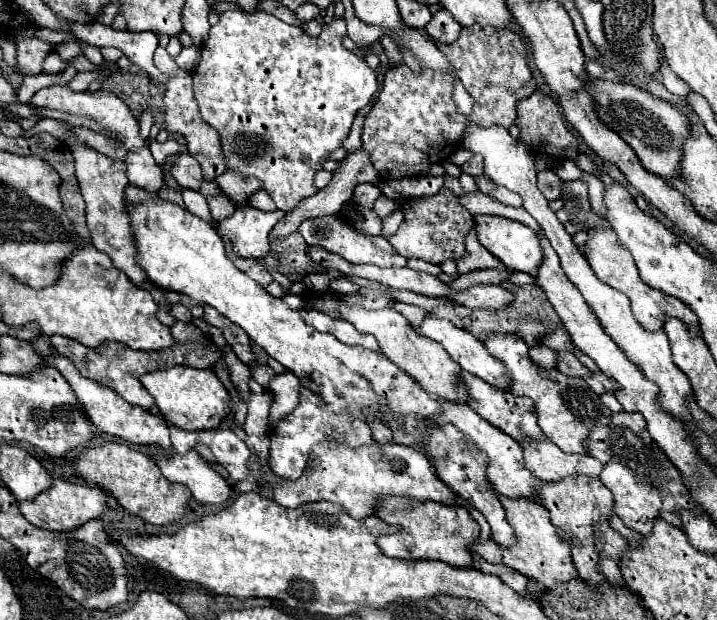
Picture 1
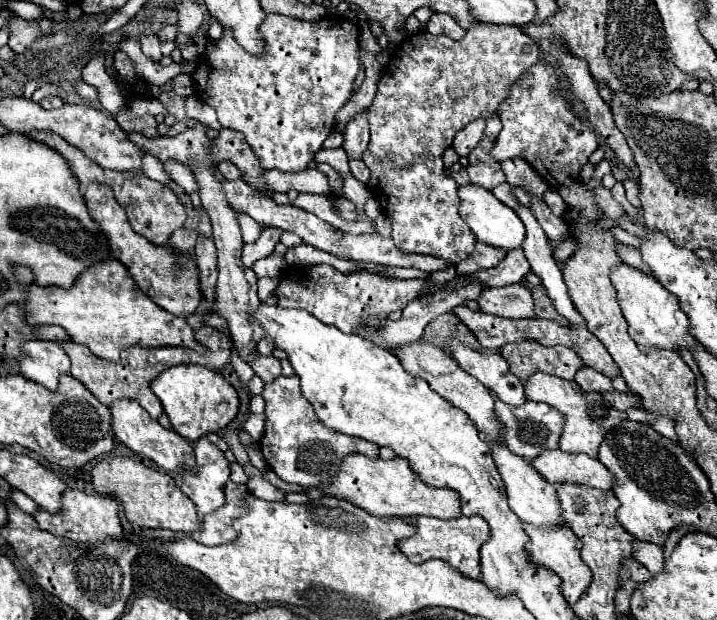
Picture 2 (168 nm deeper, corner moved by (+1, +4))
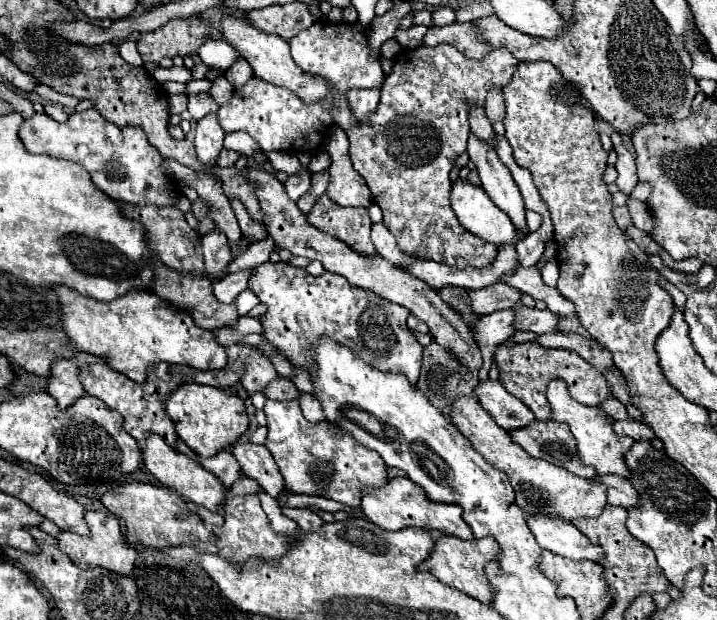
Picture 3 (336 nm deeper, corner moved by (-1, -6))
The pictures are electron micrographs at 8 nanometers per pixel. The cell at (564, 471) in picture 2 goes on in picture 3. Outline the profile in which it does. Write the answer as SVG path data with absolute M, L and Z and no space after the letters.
M604 475L604 477L596 477L596 481L606 483L606 487L608 487L608 503L610 505L620 505L624 509L636 507L638 493L634 493L634 487L632 487L632 483L628 479L614 477L614 475Z

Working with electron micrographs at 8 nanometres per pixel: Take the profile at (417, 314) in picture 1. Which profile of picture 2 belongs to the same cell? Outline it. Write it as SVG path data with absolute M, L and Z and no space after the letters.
M474 283L474 285L462 287L462 289L442 289L442 291L436 291L436 293L432 293L432 295L426 295L426 297L420 297L420 299L410 301L410 303L404 307L404 311L402 311L402 319L398 319L398 321L386 319L386 321L384 321L384 327L382 327L380 331L376 331L376 329L370 331L368 327L360 327L360 329L354 329L354 333L360 335L360 337L364 337L364 339L370 339L372 343L382 345L384 349L398 347L398 345L408 343L408 341L418 341L418 339L422 337L422 333L424 333L424 327L426 327L434 317L438 317L438 315L442 315L442 313L446 313L446 311L452 311L454 307L462 305L466 299L478 299L476 295L480 295L482 289L484 289L482 285Z

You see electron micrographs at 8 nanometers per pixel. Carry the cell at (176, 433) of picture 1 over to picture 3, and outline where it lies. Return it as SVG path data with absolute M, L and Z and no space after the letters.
M236 444L232 453L238 459L246 477L258 481L270 497L280 495L280 491L284 489L284 479L278 471L278 465L274 463L274 457L270 455L270 451L264 445Z

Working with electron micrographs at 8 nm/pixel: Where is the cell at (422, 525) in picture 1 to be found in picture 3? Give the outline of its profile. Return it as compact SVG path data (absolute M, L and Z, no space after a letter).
M446 535L442 539L436 541L434 551L430 553L430 557L418 565L418 571L428 571L432 573L438 581L456 587L458 591L478 599L480 603L492 603L494 599L494 589L490 587L490 581L486 579L484 567L486 563L498 559L498 543L494 537L482 537L482 539L472 539L472 541L462 541L458 537Z

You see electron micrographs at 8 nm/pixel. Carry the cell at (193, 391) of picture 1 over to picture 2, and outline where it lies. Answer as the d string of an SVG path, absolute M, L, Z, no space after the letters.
M174 365L162 371L160 377L150 383L150 387L160 399L172 429L192 443L206 433L224 429L236 417L240 405L236 389L218 371L210 371L200 365Z

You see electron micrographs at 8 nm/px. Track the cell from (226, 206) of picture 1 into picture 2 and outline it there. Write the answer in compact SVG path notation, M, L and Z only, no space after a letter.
M238 213L237 219L244 242L254 242L260 237L262 230L254 219L243 213Z

